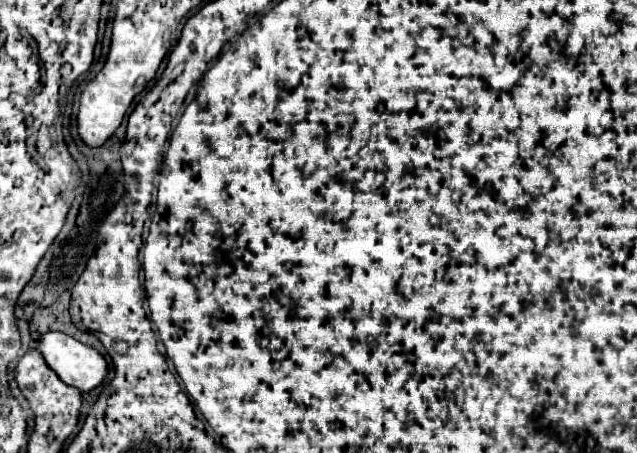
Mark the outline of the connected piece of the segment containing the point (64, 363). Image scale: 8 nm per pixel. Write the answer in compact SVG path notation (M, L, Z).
M50 331L50 333L42 335L42 339L38 343L38 349L40 349L46 365L70 387L76 387L80 391L92 391L106 377L106 361L104 361L104 357L96 349L72 339L70 335Z

